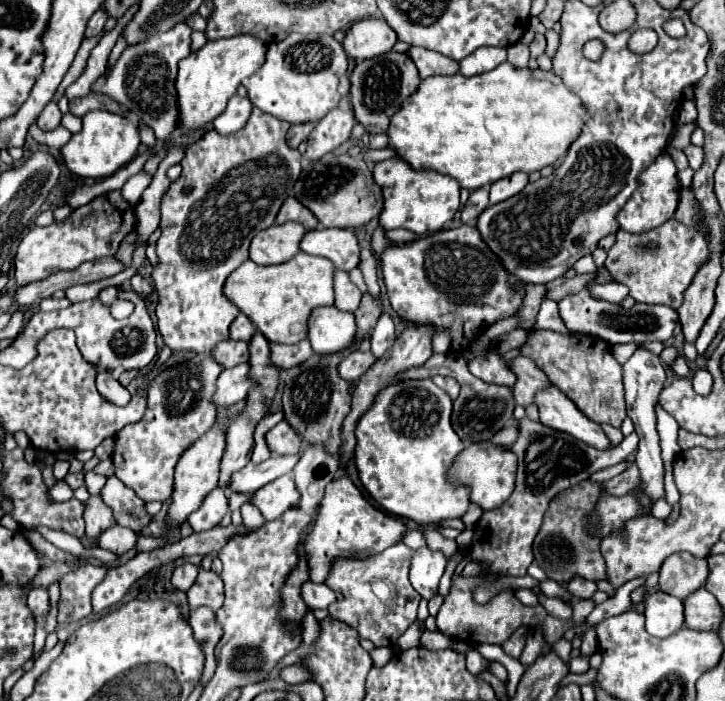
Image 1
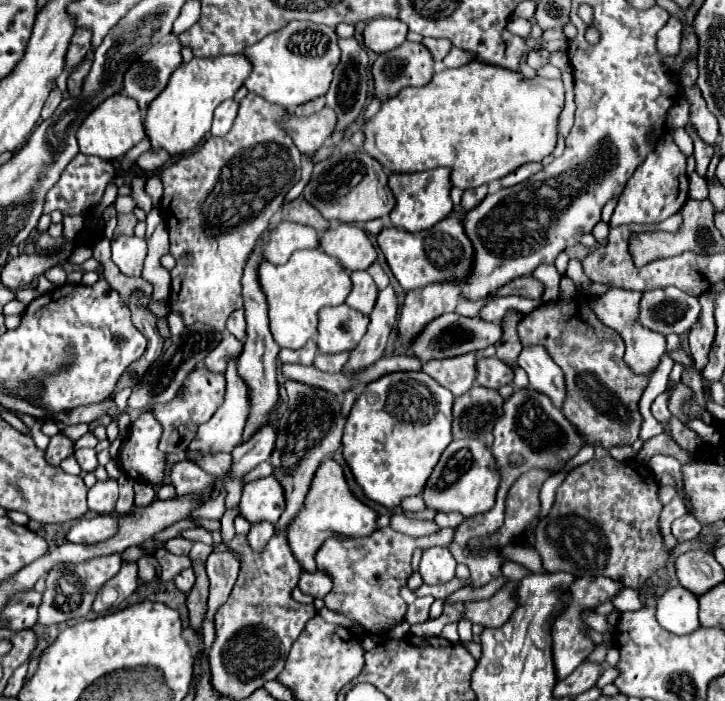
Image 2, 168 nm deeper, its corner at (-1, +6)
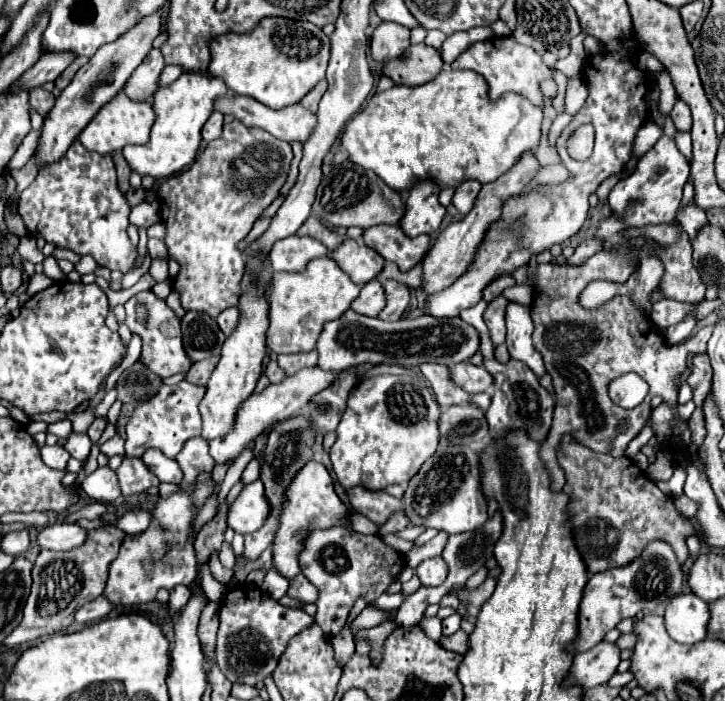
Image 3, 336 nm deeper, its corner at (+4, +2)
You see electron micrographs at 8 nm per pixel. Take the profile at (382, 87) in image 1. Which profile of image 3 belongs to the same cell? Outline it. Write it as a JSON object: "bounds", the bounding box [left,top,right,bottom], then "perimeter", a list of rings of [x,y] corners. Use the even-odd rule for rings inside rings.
{"bounds":[383,43,443,85],"perimeter":[[[419,43],[419,45],[411,45],[401,57],[385,63],[383,75],[393,79],[395,85],[423,85],[423,83],[429,83],[435,75],[439,75],[441,69],[443,69],[441,53],[435,51],[433,47],[427,47],[425,43]]]}

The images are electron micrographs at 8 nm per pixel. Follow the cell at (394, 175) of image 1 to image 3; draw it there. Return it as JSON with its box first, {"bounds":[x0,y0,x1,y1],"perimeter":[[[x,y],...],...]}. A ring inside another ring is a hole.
{"bounds":[399,179,445,237],"perimeter":[[[429,179],[419,181],[411,187],[405,199],[405,215],[399,223],[405,235],[417,237],[421,233],[433,233],[445,217],[445,207],[437,201],[439,187]]]}

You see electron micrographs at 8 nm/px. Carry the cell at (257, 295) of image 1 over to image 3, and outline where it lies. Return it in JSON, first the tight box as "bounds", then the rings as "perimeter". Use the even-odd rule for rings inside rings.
{"bounds":[265,257,361,353],"perimeter":[[[319,257],[307,263],[307,271],[279,273],[275,271],[265,291],[269,303],[269,329],[267,347],[273,353],[303,353],[315,349],[325,321],[337,319],[349,309],[351,301],[359,295],[361,287],[355,285],[347,273],[329,257]]]}

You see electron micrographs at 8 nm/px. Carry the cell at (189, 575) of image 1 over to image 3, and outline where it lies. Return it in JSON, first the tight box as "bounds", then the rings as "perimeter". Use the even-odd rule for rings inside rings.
{"bounds":[169,585,191,609],"perimeter":[[[177,585],[171,589],[171,597],[169,597],[169,605],[171,609],[183,609],[187,605],[191,597],[191,589],[187,585]]]}

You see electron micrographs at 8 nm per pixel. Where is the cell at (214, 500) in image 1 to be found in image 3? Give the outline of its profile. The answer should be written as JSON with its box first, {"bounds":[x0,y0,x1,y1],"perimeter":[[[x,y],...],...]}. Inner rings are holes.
{"bounds":[143,449,183,485],"perimeter":[[[149,449],[147,453],[143,453],[143,463],[149,467],[149,471],[153,471],[157,475],[159,481],[173,483],[173,485],[183,483],[183,473],[181,473],[177,461],[167,459],[165,455],[161,455],[161,451]]]}

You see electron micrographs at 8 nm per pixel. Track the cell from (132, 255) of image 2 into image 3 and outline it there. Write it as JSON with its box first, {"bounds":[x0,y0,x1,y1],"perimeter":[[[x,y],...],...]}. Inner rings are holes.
{"bounds":[19,141,137,273],"perimeter":[[[75,141],[67,155],[55,163],[55,167],[47,167],[47,171],[39,171],[35,181],[21,193],[19,213],[33,237],[45,237],[45,241],[55,243],[57,247],[67,247],[79,255],[93,255],[93,259],[101,267],[109,267],[111,271],[129,273],[137,259],[137,247],[129,241],[127,225],[129,225],[129,203],[117,189],[115,163],[111,155],[95,155],[91,151],[83,151],[79,141]]]}

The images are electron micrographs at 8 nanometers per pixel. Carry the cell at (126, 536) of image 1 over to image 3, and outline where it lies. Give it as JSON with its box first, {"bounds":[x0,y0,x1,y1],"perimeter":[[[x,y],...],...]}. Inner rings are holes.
{"bounds":[37,523,87,551],"perimeter":[[[51,523],[37,535],[37,545],[41,549],[53,549],[53,551],[69,551],[73,547],[83,545],[87,539],[87,529],[79,525],[67,525],[67,523]]]}

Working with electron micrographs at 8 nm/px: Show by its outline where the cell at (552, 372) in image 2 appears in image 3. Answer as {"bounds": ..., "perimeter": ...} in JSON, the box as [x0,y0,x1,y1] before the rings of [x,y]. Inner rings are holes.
{"bounds":[505,303,545,377],"perimeter":[[[509,303],[505,321],[507,321],[507,349],[511,359],[525,363],[537,377],[543,377],[545,373],[543,357],[533,347],[533,341],[531,341],[533,323],[529,317],[529,307]]]}

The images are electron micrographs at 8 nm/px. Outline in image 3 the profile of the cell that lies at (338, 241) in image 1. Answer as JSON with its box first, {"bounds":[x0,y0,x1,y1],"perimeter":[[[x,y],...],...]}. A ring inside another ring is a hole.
{"bounds":[329,239,383,285],"perimeter":[[[345,239],[337,249],[333,249],[329,253],[329,257],[351,277],[353,283],[363,285],[371,279],[375,279],[375,275],[383,269],[383,257],[373,251],[371,247],[353,241],[353,239]]]}

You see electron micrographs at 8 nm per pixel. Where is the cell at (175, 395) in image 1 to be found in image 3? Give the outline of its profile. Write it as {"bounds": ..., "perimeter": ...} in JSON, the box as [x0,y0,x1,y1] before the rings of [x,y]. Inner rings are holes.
{"bounds":[117,457,159,495],"perimeter":[[[123,457],[123,463],[117,469],[117,477],[123,495],[137,495],[149,487],[159,485],[159,479],[143,465],[141,457]]]}

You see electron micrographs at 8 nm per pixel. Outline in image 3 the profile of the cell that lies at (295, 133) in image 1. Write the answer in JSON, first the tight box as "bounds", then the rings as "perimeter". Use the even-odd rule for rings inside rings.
{"bounds":[301,81,327,113],"perimeter":[[[327,81],[319,83],[319,87],[315,87],[315,91],[309,91],[309,95],[305,95],[305,99],[301,101],[301,103],[303,103],[303,107],[305,107],[305,109],[309,109],[311,113],[315,113],[315,111],[317,111],[317,103],[319,103],[321,95],[325,93],[325,89],[327,89]]]}

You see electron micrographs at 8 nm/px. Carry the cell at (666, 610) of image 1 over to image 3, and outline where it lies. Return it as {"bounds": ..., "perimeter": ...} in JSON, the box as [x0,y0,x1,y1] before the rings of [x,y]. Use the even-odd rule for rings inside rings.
{"bounds":[665,593,709,645],"perimeter":[[[679,593],[675,595],[669,605],[665,607],[665,629],[669,633],[671,639],[675,639],[677,643],[687,643],[687,645],[693,645],[701,639],[707,637],[707,631],[705,631],[705,625],[707,625],[707,619],[709,619],[709,605],[705,601],[701,601],[697,595],[693,593]]]}

